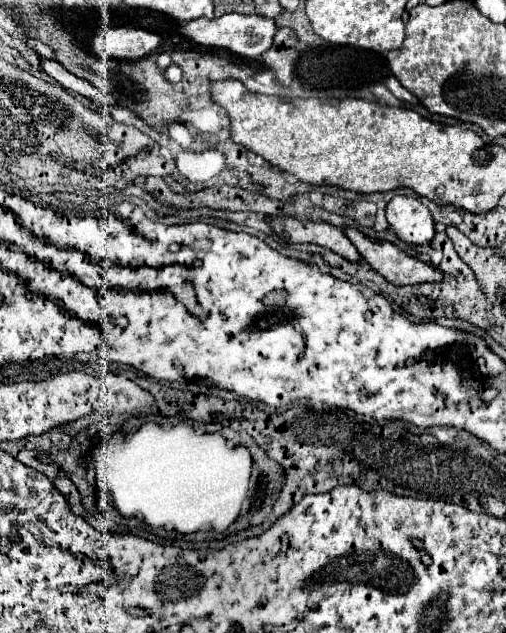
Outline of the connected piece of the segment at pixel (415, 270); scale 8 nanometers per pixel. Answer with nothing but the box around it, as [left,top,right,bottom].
[343,228,443,286]

